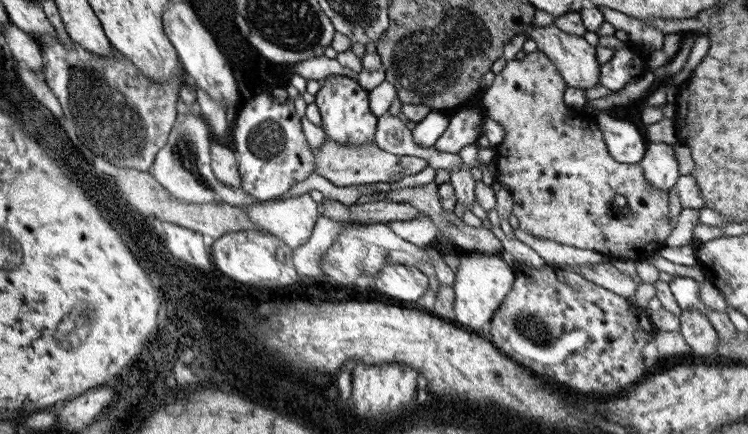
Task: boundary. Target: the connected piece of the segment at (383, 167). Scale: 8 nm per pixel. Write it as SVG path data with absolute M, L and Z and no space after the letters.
M327 139L314 152L315 168L313 172L324 176L332 184L338 186L352 186L353 184L372 184L374 182L396 182L403 178L403 170L399 158L378 147L374 143L363 145L343 145L335 140Z

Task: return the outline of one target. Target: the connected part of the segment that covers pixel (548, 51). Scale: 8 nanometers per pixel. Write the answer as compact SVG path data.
M556 25L534 26L528 29L527 39L534 41L537 50L543 52L558 69L567 86L574 88L594 88L599 84L601 64L596 61L595 46L588 44L583 37L569 34L559 30Z

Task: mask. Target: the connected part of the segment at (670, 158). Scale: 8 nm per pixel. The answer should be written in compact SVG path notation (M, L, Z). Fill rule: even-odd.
M648 141L646 152L639 160L648 184L668 192L680 178L679 166L673 155L673 145Z

